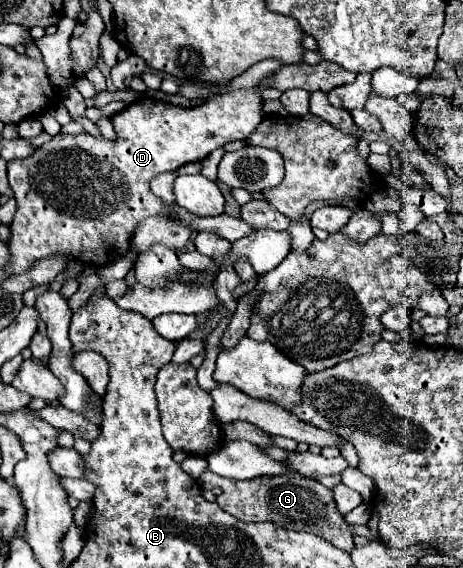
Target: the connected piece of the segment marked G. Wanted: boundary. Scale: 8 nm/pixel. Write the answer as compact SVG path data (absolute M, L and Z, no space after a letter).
M203 472L197 480L203 490L213 490L213 486L223 492L217 496L217 504L231 516L243 522L273 522L277 526L285 524L287 530L305 530L319 538L329 540L333 546L351 552L353 550L353 526L345 522L343 514L337 510L333 492L319 484L317 480L303 478L299 474L279 474L279 476L257 476L251 480L231 480L215 476L213 472Z

